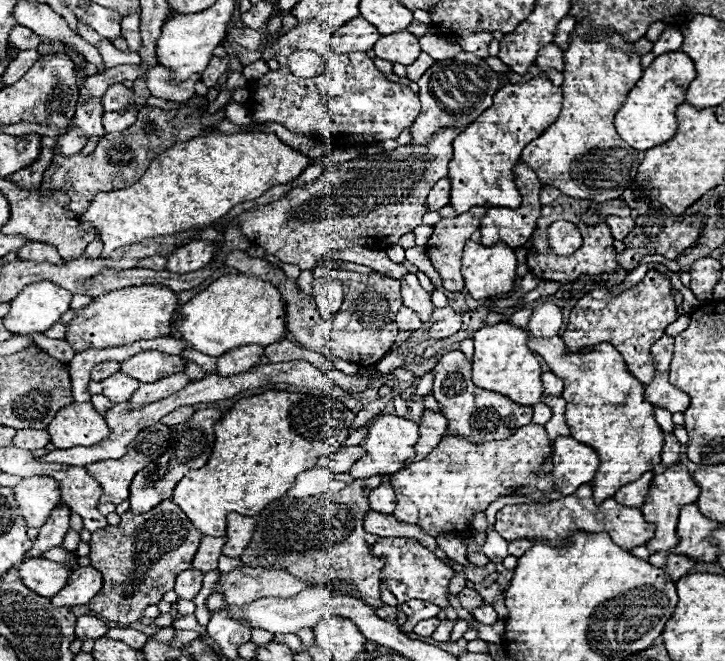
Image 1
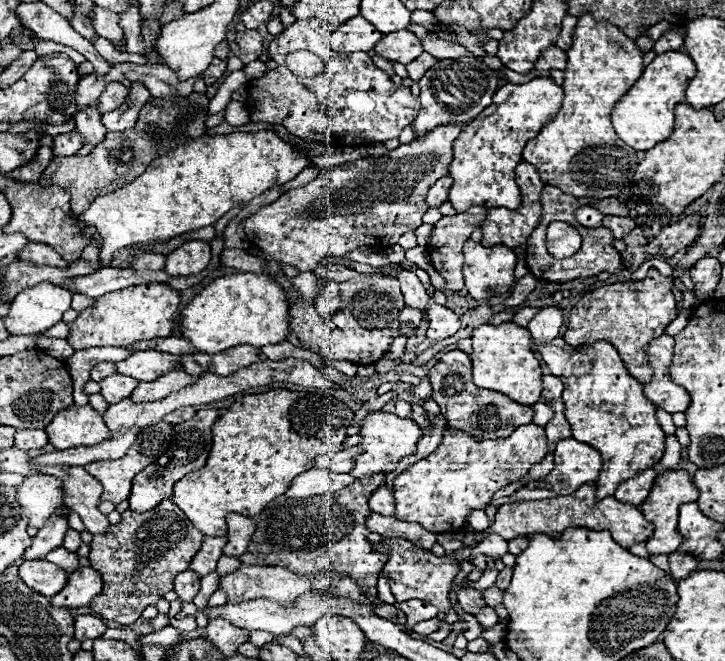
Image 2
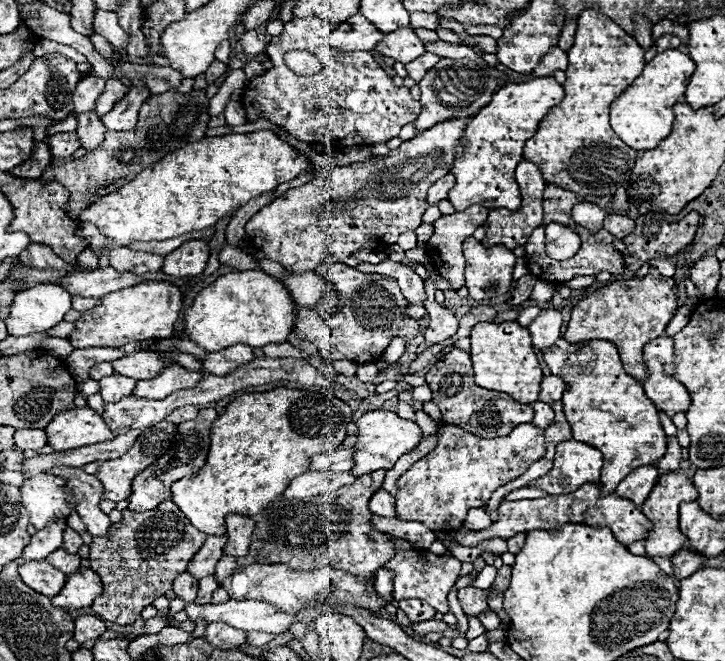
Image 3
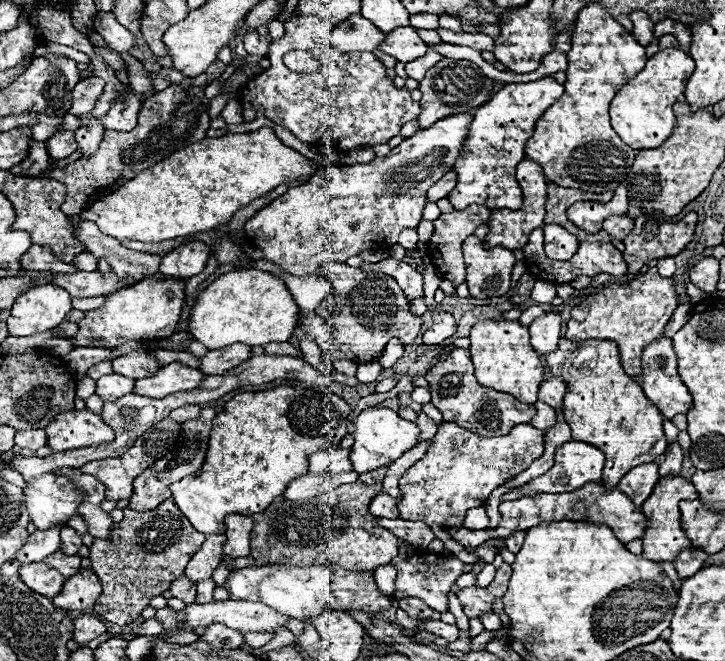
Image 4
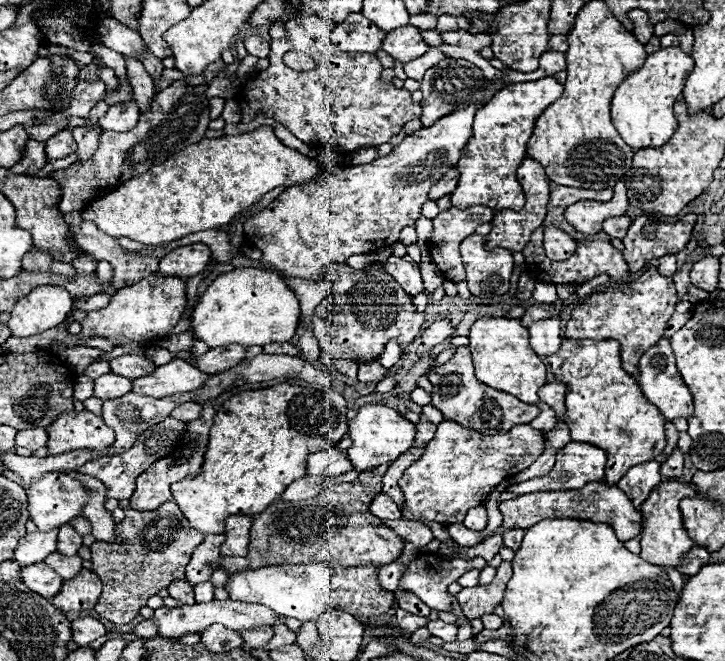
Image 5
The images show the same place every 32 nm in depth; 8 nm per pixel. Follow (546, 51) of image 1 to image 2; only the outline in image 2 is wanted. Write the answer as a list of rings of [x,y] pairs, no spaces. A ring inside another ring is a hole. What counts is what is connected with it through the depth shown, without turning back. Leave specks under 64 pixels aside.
[[[550,46],[548,50],[544,50],[536,62],[538,76],[550,76],[552,70],[566,70],[566,52],[558,46]]]

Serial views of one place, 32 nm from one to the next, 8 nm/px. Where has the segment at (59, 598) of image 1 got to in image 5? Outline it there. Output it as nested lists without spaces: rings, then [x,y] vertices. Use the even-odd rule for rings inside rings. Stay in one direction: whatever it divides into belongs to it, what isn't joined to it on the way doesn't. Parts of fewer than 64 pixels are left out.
[[[84,568],[78,572],[78,576],[62,584],[62,590],[52,598],[52,604],[64,612],[92,610],[100,594],[102,594],[100,578]]]

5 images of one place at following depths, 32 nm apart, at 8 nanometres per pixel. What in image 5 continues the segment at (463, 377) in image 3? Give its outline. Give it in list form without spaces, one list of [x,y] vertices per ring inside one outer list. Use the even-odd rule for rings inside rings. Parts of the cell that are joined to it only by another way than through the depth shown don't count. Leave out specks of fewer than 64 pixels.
[[[466,346],[456,348],[456,354],[446,364],[432,368],[428,374],[428,380],[434,384],[432,406],[442,410],[444,418],[452,418],[454,422],[458,422],[470,430],[506,432],[522,422],[532,422],[540,412],[540,408],[536,404],[530,406],[526,402],[520,402],[512,394],[494,390],[490,386],[482,386],[482,382],[478,382],[474,376],[474,368],[470,362],[470,350]]]

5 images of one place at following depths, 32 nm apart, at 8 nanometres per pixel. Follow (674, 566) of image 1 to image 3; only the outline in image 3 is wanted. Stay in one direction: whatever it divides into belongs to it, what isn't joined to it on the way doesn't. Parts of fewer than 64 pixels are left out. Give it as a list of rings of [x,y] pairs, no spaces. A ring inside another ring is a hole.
[[[680,550],[678,554],[672,556],[672,568],[678,580],[692,576],[696,570],[700,570],[704,562],[704,554],[700,552],[690,552],[690,550]]]

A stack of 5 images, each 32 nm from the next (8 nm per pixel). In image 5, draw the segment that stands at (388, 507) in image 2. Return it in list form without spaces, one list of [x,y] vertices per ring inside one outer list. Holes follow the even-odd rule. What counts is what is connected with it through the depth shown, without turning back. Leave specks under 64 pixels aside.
[[[378,494],[378,498],[374,498],[374,502],[370,504],[370,512],[374,516],[378,516],[380,520],[394,520],[394,518],[402,518],[400,508],[384,494]]]

